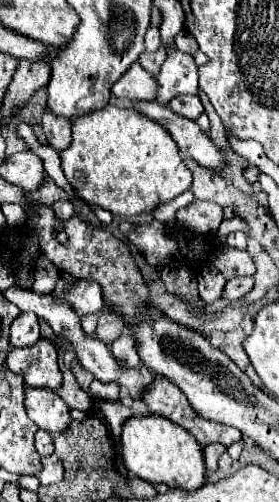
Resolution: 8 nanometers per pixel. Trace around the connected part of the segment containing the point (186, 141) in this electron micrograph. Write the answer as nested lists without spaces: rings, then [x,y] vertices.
[[[139,101],[135,103],[135,109],[145,113],[149,119],[157,121],[159,125],[163,125],[179,145],[181,153],[193,157],[203,167],[209,167],[215,171],[225,167],[225,159],[221,157],[219,147],[207,137],[207,133],[199,129],[195,121],[175,115],[169,107],[161,107],[155,101]]]

